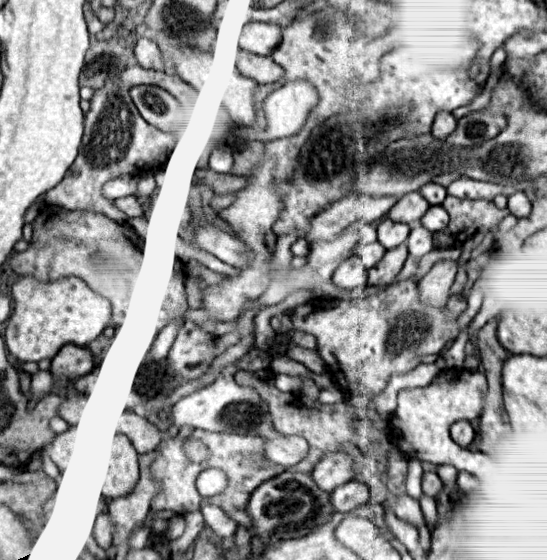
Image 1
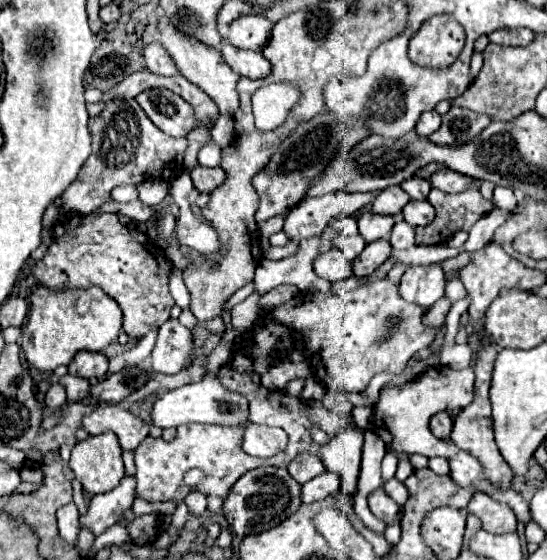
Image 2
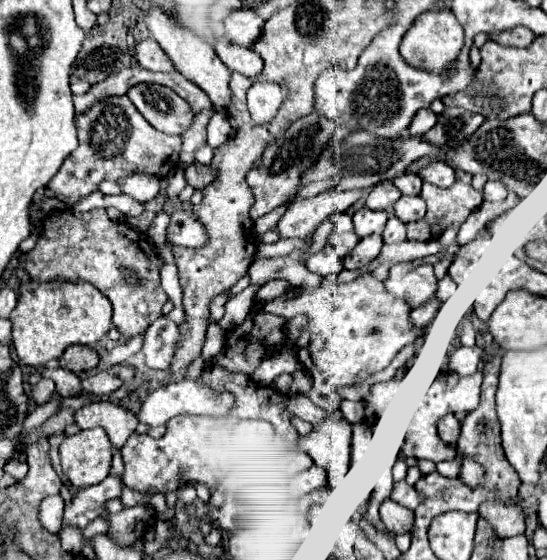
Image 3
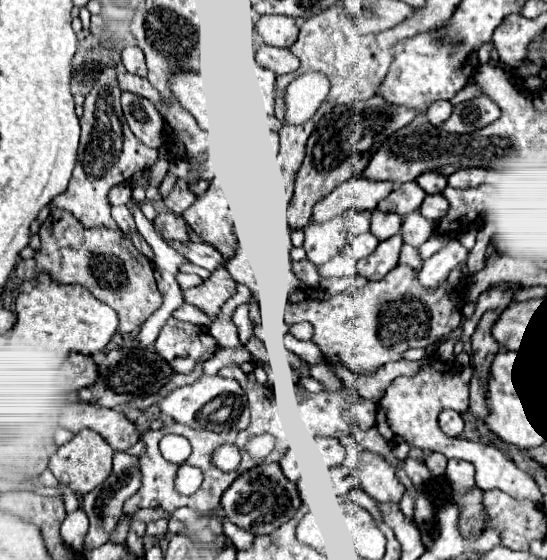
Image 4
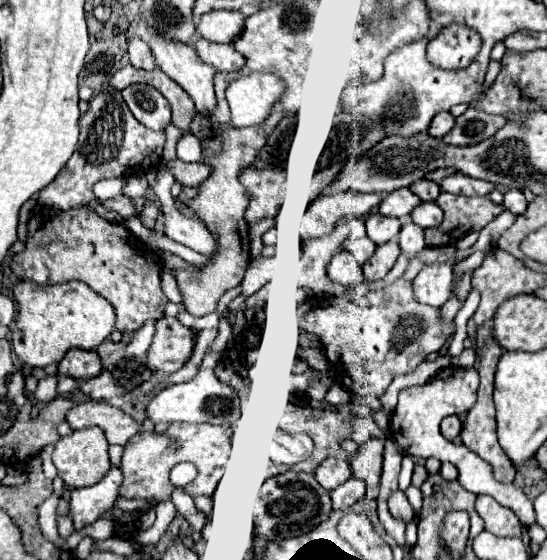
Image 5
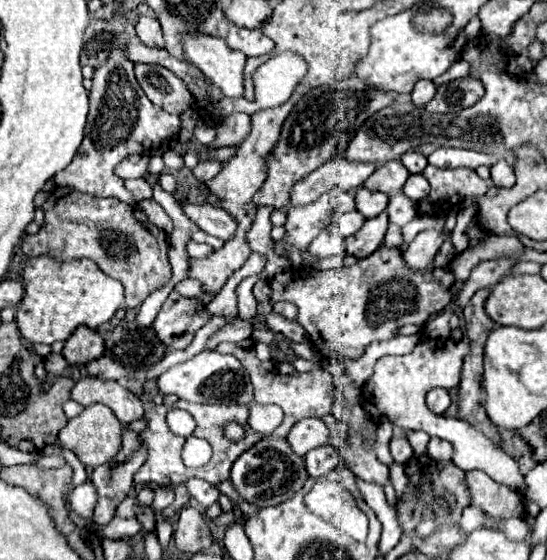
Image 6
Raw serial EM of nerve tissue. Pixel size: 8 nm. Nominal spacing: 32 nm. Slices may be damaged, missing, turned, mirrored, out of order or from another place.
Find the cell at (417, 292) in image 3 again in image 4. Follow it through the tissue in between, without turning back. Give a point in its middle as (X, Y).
(435, 271)

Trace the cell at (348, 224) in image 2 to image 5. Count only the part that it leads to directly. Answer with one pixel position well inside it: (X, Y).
(311, 272)

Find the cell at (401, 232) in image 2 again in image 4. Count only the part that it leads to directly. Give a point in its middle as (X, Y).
(417, 231)

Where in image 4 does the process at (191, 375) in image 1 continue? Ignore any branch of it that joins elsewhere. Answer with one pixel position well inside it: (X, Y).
(182, 343)

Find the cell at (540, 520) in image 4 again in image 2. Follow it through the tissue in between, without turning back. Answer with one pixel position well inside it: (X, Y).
(497, 519)

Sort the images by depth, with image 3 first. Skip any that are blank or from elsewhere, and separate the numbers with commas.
3, 2, 5, 1, 6, 4

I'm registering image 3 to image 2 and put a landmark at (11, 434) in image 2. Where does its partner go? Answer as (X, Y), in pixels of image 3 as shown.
(0, 427)

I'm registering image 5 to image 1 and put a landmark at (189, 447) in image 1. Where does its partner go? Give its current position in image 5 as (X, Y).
(166, 439)

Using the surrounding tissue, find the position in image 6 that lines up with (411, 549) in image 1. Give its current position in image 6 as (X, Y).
(378, 513)

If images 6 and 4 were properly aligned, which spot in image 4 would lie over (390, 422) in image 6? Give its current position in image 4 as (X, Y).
(405, 442)

